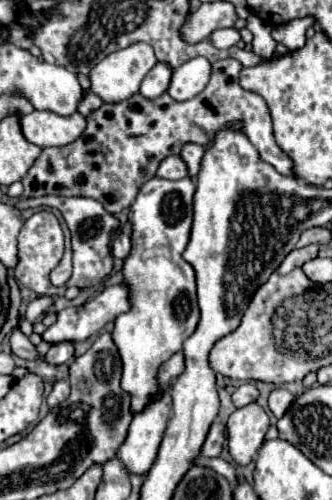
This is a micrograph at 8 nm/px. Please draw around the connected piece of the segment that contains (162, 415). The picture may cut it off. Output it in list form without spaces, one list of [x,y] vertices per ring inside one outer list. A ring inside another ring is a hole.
[[[161,386],[159,398],[151,400],[143,412],[137,412],[131,426],[127,440],[119,448],[117,456],[125,464],[129,472],[143,474],[149,472],[157,458],[157,450],[167,428],[167,420],[171,414],[171,394],[169,386]]]

